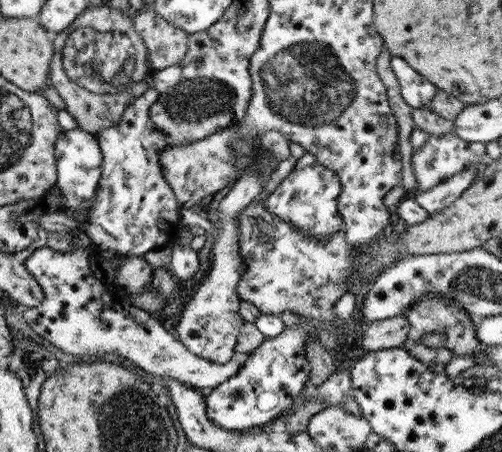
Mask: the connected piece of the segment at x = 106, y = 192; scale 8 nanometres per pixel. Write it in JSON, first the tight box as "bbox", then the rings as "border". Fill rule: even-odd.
{"bbox":[85,88,184,256],"border":[[[148,88],[129,103],[122,118],[97,136],[101,153],[100,177],[94,190],[93,204],[85,213],[85,234],[100,250],[143,256],[147,251],[173,246],[184,231],[179,221],[181,207],[170,184],[163,179],[159,155],[167,145],[165,135],[148,118],[148,110],[158,91]]]}

